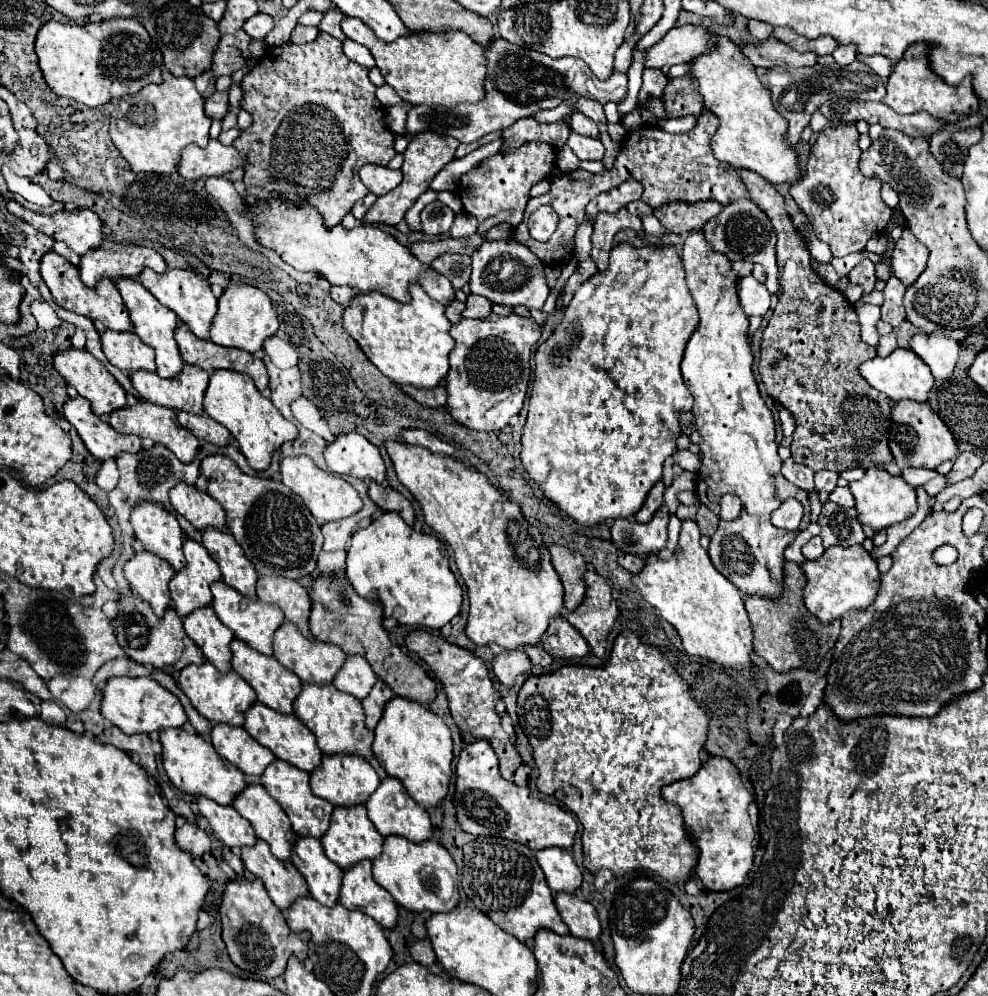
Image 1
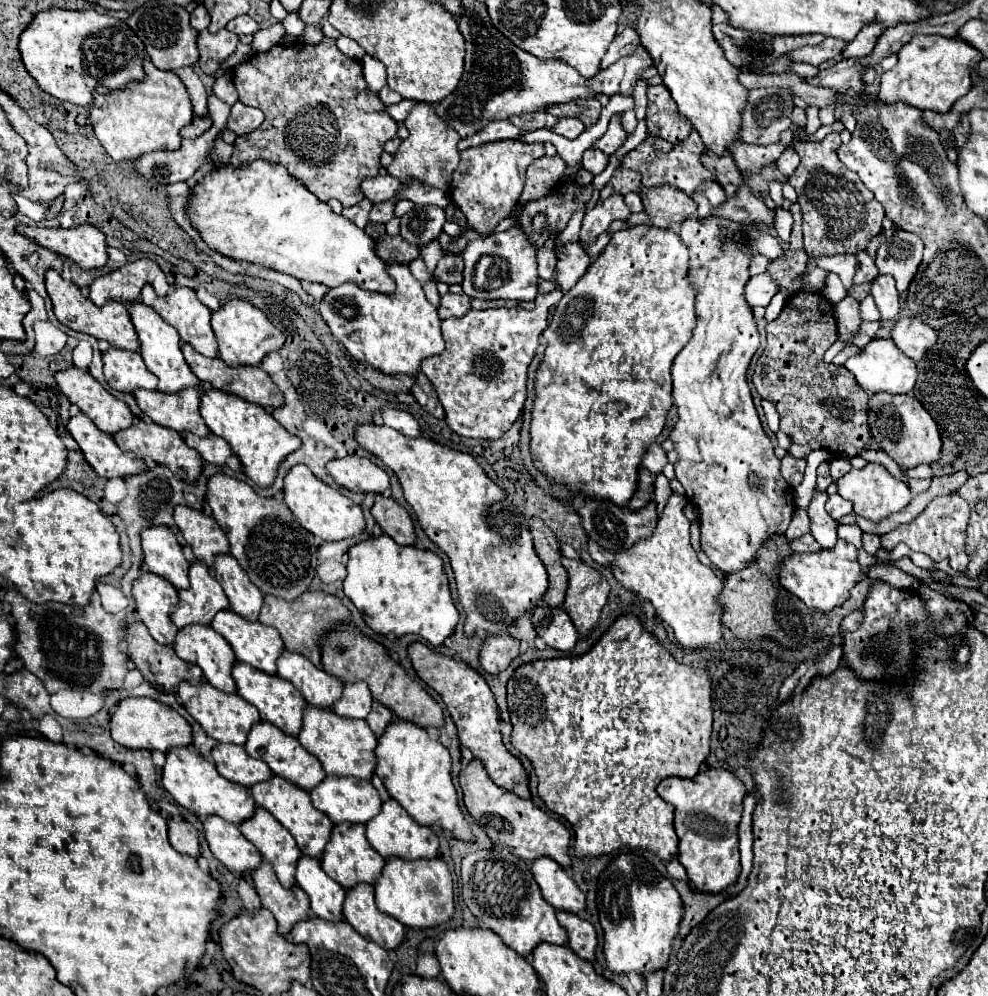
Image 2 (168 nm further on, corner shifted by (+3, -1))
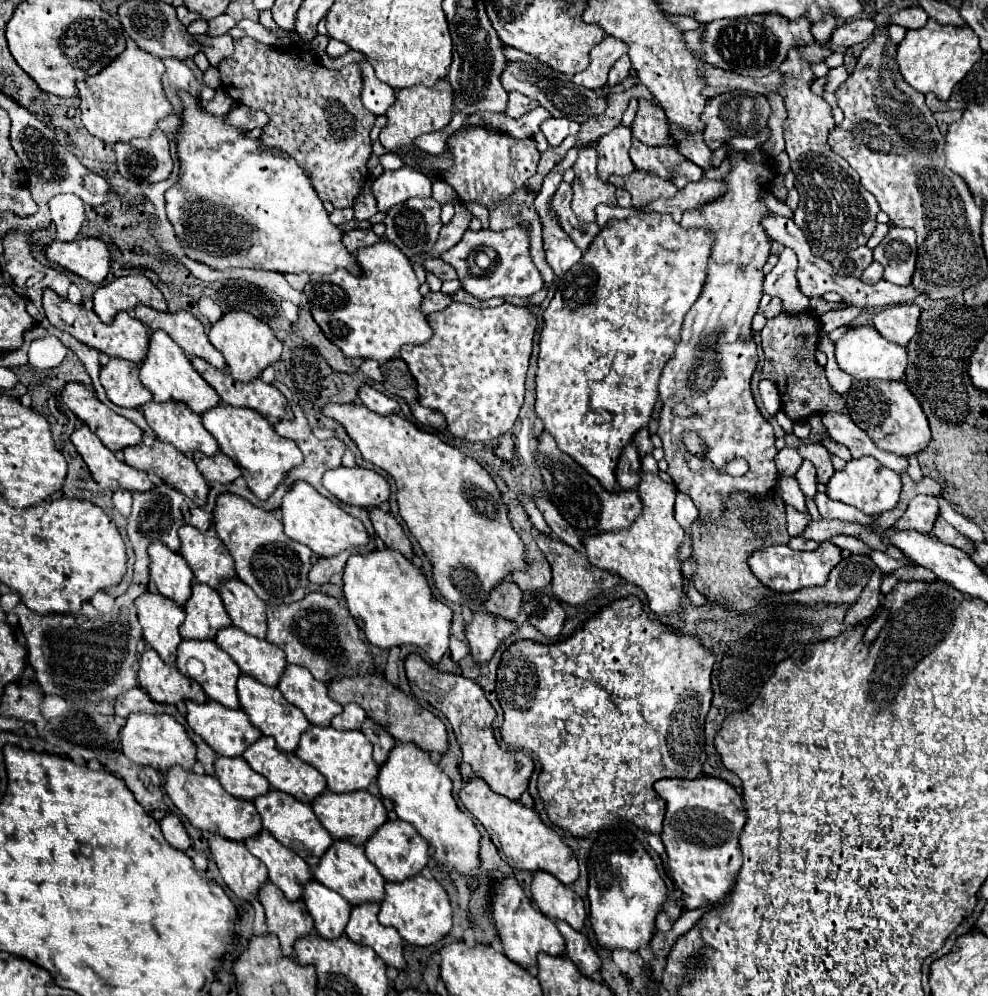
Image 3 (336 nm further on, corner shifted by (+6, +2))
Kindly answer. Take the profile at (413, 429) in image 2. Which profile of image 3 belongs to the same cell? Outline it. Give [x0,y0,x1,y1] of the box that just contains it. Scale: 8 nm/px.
[359,386,399,416]

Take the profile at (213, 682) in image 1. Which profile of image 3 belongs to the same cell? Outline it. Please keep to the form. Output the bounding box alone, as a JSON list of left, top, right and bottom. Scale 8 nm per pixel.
[187,700,261,758]

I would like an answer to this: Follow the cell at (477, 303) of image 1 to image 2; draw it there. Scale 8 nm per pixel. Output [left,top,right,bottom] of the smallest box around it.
[438,293,470,319]

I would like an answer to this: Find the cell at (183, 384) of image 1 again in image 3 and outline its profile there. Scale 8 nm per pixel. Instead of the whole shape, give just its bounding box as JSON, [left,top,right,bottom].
[141,400,217,456]

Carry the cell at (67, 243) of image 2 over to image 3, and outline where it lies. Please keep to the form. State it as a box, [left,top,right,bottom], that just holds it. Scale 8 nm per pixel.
[47,238,109,282]

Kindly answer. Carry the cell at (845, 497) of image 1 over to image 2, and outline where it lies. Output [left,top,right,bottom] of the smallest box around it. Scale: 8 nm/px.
[826,493,854,521]

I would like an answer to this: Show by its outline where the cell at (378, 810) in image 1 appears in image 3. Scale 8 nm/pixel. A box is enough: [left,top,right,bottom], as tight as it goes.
[365,820,429,882]

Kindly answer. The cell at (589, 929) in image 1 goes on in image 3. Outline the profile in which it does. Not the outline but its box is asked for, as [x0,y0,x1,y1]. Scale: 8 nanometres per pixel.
[555,920,601,976]

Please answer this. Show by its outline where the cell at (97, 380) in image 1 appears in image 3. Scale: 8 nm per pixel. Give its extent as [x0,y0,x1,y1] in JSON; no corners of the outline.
[61,382,141,452]

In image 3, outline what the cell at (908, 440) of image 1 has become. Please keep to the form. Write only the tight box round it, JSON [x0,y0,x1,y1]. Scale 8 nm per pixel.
[845,380,931,458]

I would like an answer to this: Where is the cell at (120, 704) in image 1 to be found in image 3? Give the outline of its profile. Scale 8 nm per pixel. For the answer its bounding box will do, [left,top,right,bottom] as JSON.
[121,712,195,772]

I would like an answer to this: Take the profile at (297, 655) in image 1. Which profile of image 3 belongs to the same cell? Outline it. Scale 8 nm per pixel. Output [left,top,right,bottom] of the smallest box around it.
[277,664,341,726]

